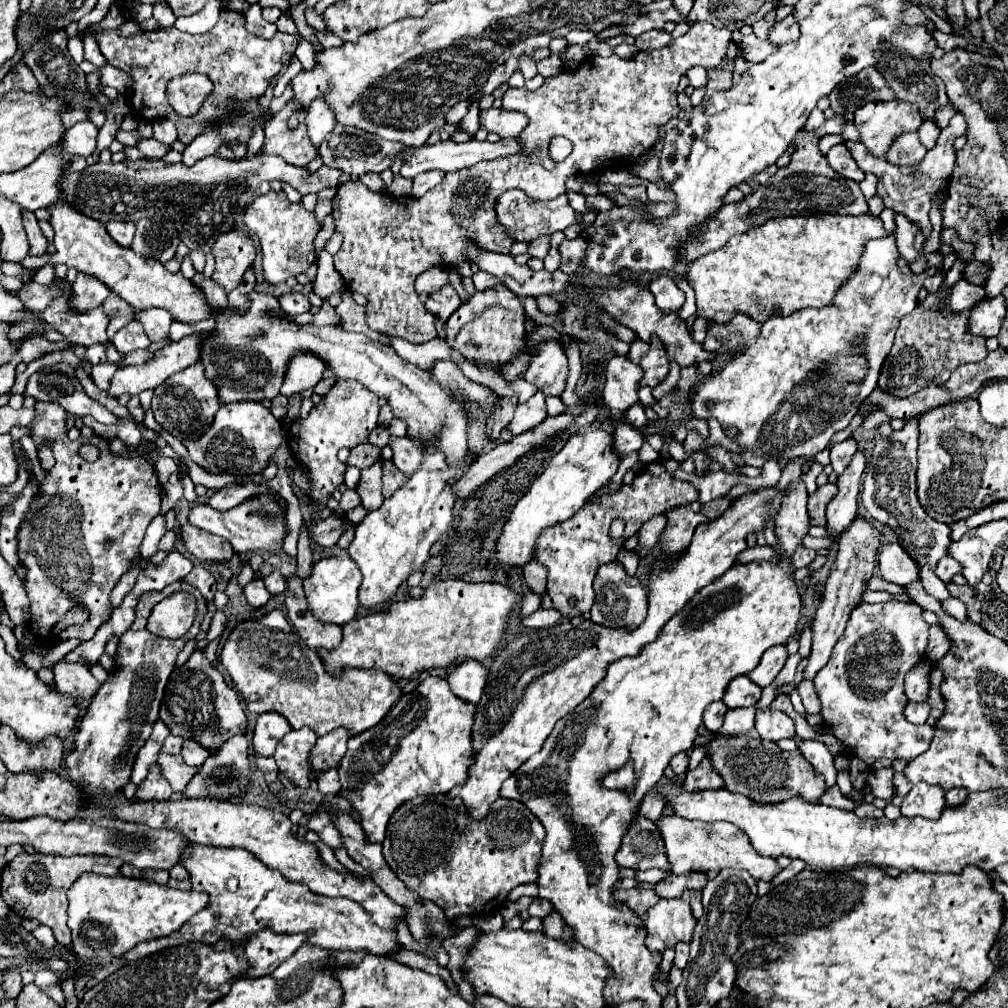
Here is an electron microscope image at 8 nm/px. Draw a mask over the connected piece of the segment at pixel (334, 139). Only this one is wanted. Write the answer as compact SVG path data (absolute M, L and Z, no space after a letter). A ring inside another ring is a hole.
M336 124L336 128L326 136L326 140L318 148L318 152L320 152L326 166L344 170L346 174L360 176L360 174L366 174L366 172L388 170L392 166L394 158L402 156L406 152L406 146L402 142L390 142L390 140L384 140L380 136L368 134L368 132L358 130L358 128L348 128L348 126Z

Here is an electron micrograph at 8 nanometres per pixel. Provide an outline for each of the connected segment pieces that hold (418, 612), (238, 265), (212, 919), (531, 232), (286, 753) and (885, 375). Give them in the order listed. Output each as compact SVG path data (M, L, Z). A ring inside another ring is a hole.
M458 578L440 580L428 586L420 600L408 598L404 602L392 602L384 612L366 614L348 622L344 626L342 644L332 652L320 650L318 654L326 670L334 676L340 676L342 668L350 666L378 668L396 678L412 678L424 670L448 668L462 662L448 676L450 690L456 696L478 704L488 676L488 668L480 662L494 658L496 648L508 630L516 602L518 592L498 582L472 584Z
M230 230L228 234L222 234L216 240L212 254L216 258L212 278L220 286L224 286L226 292L234 290L240 284L242 274L256 258L254 244L244 230Z
M190 842L190 844L184 846L182 866L190 874L192 890L210 894L208 906L200 914L194 914L176 934L170 934L168 938L156 938L152 942L138 944L136 948L132 948L124 956L126 960L138 960L138 958L144 958L148 954L154 954L154 952L160 952L164 948L172 948L172 946L178 946L178 944L186 944L186 942L214 944L220 938L228 938L228 940L232 940L232 942L238 944L238 942L244 942L250 934L256 934L256 932L260 932L266 926L272 928L278 934L298 934L298 932L314 930L314 934L310 936L310 944L320 946L320 948L328 948L328 950L362 950L362 948L366 948L370 954L386 956L388 952L394 952L394 950L400 948L400 942L396 940L396 936L390 934L390 932L386 932L384 928L376 926L372 922L370 914L360 904L352 902L348 898L318 896L318 894L310 892L308 886L304 886L304 884L292 884L284 876L280 876L276 870L270 870L268 866L264 866L258 858L252 858L252 854L248 854L248 850L228 850L228 848L200 846L196 842ZM230 878L234 878L234 892L228 890L228 880ZM246 924L250 924L250 930L226 930L226 928L242 928Z
M510 190L496 200L496 214L498 222L506 228L506 234L510 234L514 242L532 242L540 236L552 236L554 232L564 232L568 226L576 224L576 212L570 206L566 194L548 202L534 202L524 192Z
M308 726L286 734L274 754L278 770L284 772L298 788L308 788L310 780L310 752L317 741L317 735Z
M940 288L928 294L928 298L920 302L910 316L900 320L892 352L882 366L878 388L894 396L908 396L920 390L920 386L944 386L952 370L968 362L980 362L986 354L986 338L970 332L970 310L954 314L950 310L950 290ZM942 302L944 306L940 306Z

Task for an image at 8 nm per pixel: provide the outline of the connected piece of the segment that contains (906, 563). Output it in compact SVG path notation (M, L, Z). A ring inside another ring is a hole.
M896 542L896 544L884 544L878 554L878 566L884 580L908 586L912 582L920 580L920 566L910 554Z

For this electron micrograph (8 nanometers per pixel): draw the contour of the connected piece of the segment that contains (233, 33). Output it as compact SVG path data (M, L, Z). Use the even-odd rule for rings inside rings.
M222 10L218 24L210 32L200 36L180 32L174 26L147 32L138 30L132 36L122 36L120 28L98 30L92 34L106 62L130 74L130 78L134 80L132 84L132 92L134 92L132 108L136 110L134 114L140 114L140 118L146 122L156 122L162 118L172 120L178 128L178 140L182 144L190 144L202 132L206 122L212 122L214 118L224 118L226 114L230 114L232 98L242 100L242 98L256 98L264 94L270 80L282 68L282 60L280 60L282 54L294 52L298 46L298 40L294 40L292 34L284 34L284 32L276 32L276 36L270 40L248 34L248 30L244 28L244 14L232 12L232 10ZM186 72L206 74L214 84L212 94L206 98L204 106L200 106L198 114L188 118L176 114L166 98L168 80Z

